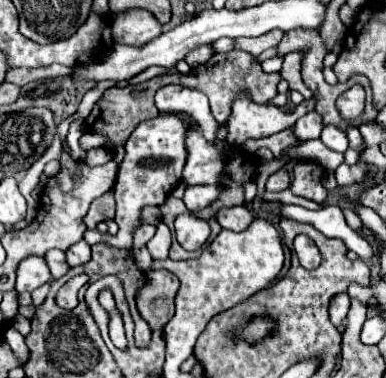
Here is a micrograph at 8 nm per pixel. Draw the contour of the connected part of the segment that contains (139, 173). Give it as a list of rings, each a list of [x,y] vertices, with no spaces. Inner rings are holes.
[[[158,114],[152,120],[140,122],[126,142],[126,156],[120,164],[114,196],[116,196],[116,222],[120,226],[116,236],[96,236],[96,230],[86,230],[84,238],[88,244],[108,242],[114,248],[132,248],[132,230],[140,224],[140,208],[146,204],[160,206],[172,194],[176,184],[182,180],[186,164],[184,136],[194,130],[194,124],[182,120],[178,114]]]

